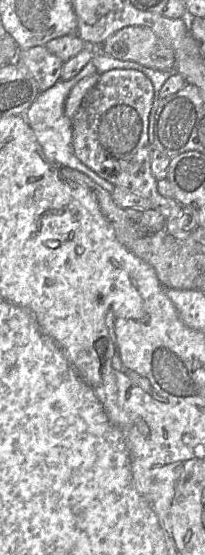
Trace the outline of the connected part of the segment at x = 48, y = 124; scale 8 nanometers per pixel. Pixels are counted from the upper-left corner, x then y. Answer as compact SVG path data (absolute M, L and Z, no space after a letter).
M89 61L82 70L73 78L69 80L59 79L53 86L38 94L31 106L22 114L35 133L35 136L42 147L45 156L53 163L60 166L67 166L69 168L78 170L94 182L100 185L111 194L116 187L109 181L102 178L95 171L83 164L74 154L72 147L72 119L68 118L64 113L65 101L73 86L84 77L92 75L97 72L94 64Z

